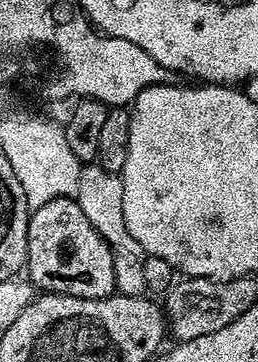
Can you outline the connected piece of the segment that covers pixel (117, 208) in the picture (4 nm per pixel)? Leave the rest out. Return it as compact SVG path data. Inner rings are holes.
M87 163L82 166L75 202L85 211L85 219L93 223L97 235L109 247L113 255L113 279L115 293L125 297L142 297L147 293L145 287L145 259L141 243L129 235L129 227L125 227L125 207L123 206L123 178L120 174L105 171L97 163Z

